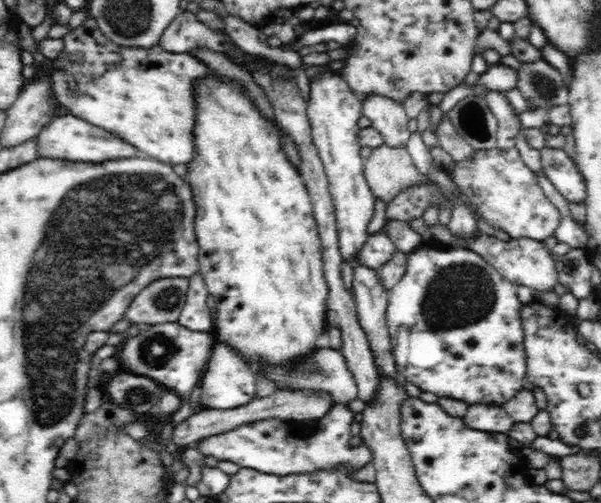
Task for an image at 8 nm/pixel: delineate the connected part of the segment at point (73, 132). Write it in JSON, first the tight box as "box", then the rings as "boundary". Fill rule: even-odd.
{"box":[35,114,138,163],"boundary":[[[72,114],[54,117],[35,140],[37,158],[99,163],[102,160],[120,160],[120,158],[138,156],[138,150],[132,144],[128,144],[128,142],[120,140],[118,136],[112,136],[110,132],[106,132],[102,128],[96,128],[96,126],[76,118]]]}

